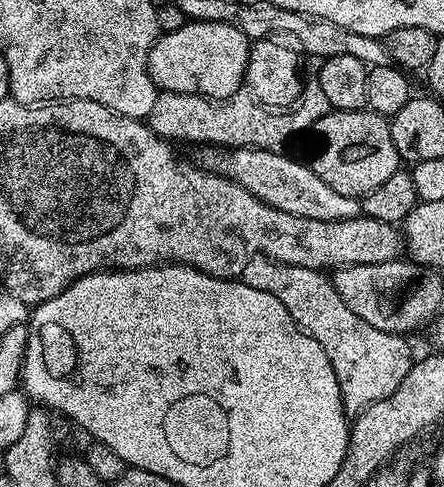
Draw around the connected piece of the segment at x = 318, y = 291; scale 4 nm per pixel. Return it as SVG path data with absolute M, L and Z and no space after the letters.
M248 262L241 282L253 289L273 293L273 297L289 309L289 317L297 321L299 328L325 349L325 357L329 357L329 365L333 365L333 373L337 373L343 410L348 416L359 415L369 405L389 397L393 389L405 381L405 373L409 373L413 362L408 340L401 335L373 329L369 321L361 321L361 317L357 317L341 297L337 297L337 289L324 272L302 269L266 271L255 263L258 262Z

